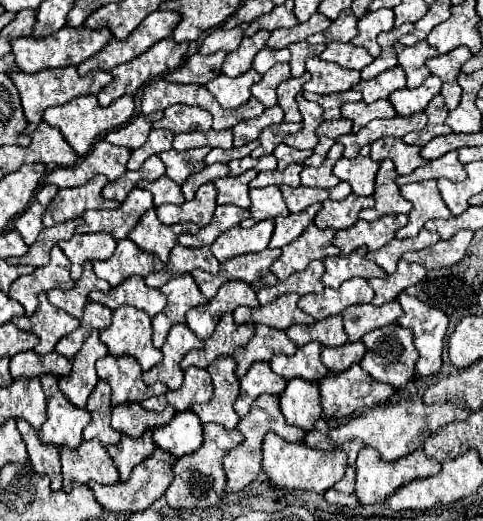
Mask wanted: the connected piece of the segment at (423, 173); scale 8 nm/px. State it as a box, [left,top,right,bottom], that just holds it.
[396,151,466,187]

